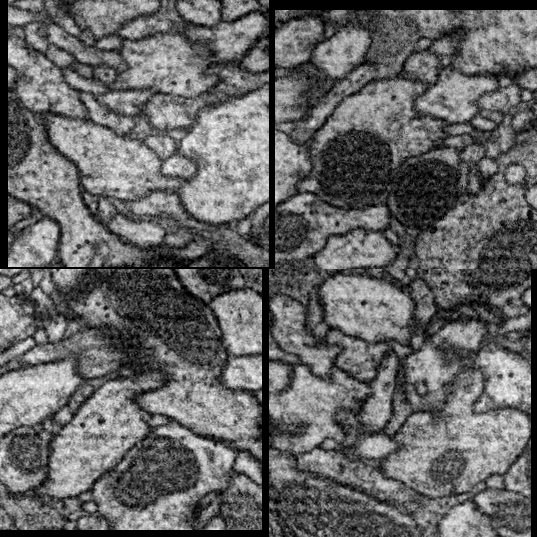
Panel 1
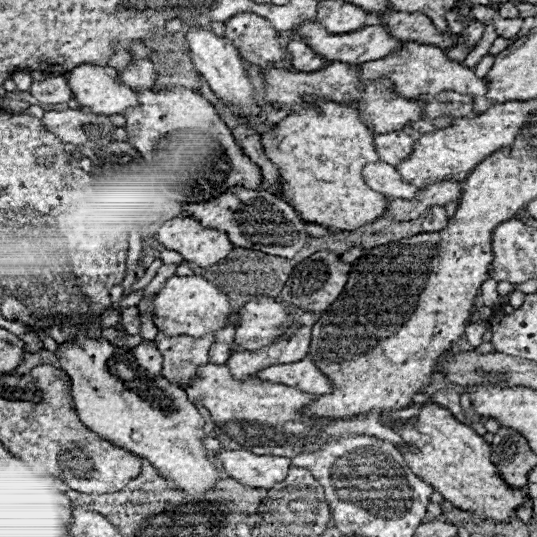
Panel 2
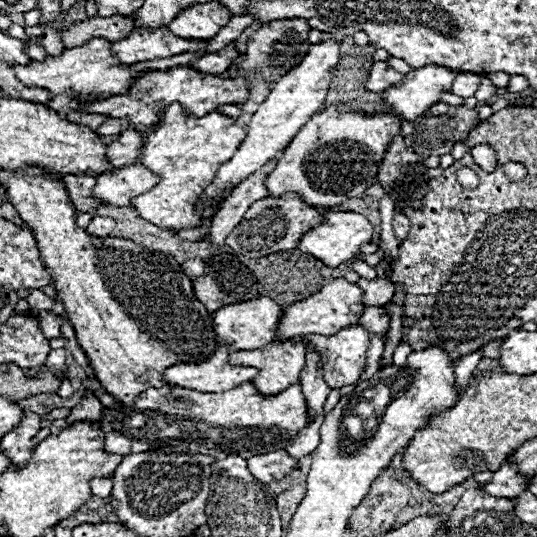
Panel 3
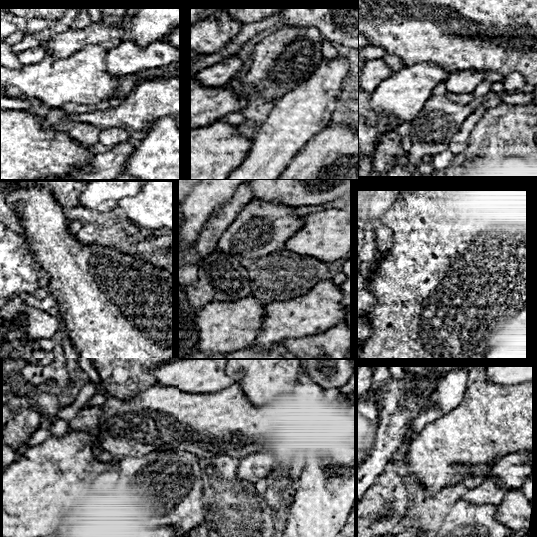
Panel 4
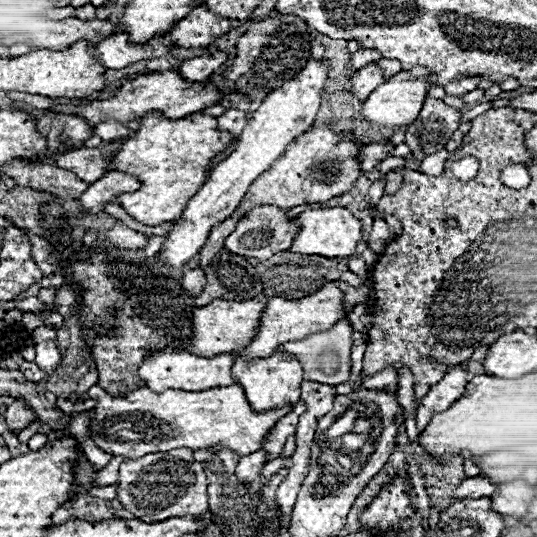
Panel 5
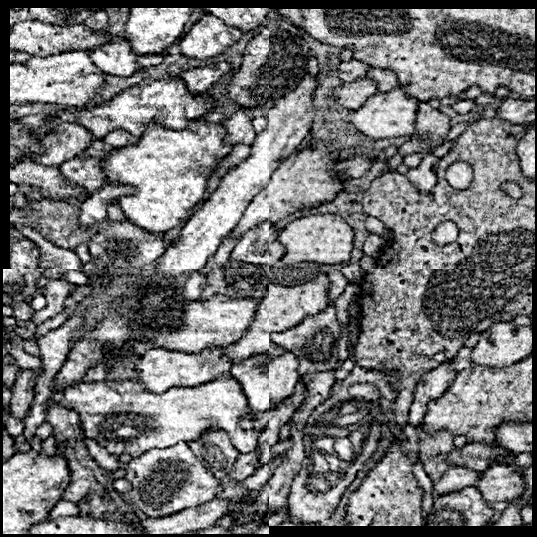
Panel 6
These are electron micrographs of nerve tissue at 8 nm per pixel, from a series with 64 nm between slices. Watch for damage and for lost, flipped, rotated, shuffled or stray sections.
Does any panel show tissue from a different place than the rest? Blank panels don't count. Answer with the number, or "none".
none

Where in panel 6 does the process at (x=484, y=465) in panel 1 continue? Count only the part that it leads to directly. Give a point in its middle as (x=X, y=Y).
(x=483, y=397)

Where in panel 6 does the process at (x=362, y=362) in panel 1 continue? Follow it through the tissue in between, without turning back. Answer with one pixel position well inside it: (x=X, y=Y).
(x=315, y=342)

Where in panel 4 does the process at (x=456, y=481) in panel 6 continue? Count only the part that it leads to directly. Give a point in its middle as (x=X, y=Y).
(x=492, y=492)

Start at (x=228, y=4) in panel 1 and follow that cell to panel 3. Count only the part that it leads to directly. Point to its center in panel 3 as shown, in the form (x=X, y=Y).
(x=510, y=17)

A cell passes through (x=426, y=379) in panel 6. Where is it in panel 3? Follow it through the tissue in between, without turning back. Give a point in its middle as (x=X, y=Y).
(x=463, y=372)

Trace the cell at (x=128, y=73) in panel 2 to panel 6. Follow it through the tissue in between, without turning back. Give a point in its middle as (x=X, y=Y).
(x=353, y=95)

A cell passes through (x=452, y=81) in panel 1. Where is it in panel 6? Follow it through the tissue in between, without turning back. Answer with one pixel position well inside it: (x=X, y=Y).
(x=391, y=115)

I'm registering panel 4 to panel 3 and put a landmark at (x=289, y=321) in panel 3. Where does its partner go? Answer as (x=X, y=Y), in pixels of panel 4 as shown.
(x=281, y=321)

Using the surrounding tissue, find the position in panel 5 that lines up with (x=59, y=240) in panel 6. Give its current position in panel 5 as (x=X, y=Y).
(x=50, y=233)

